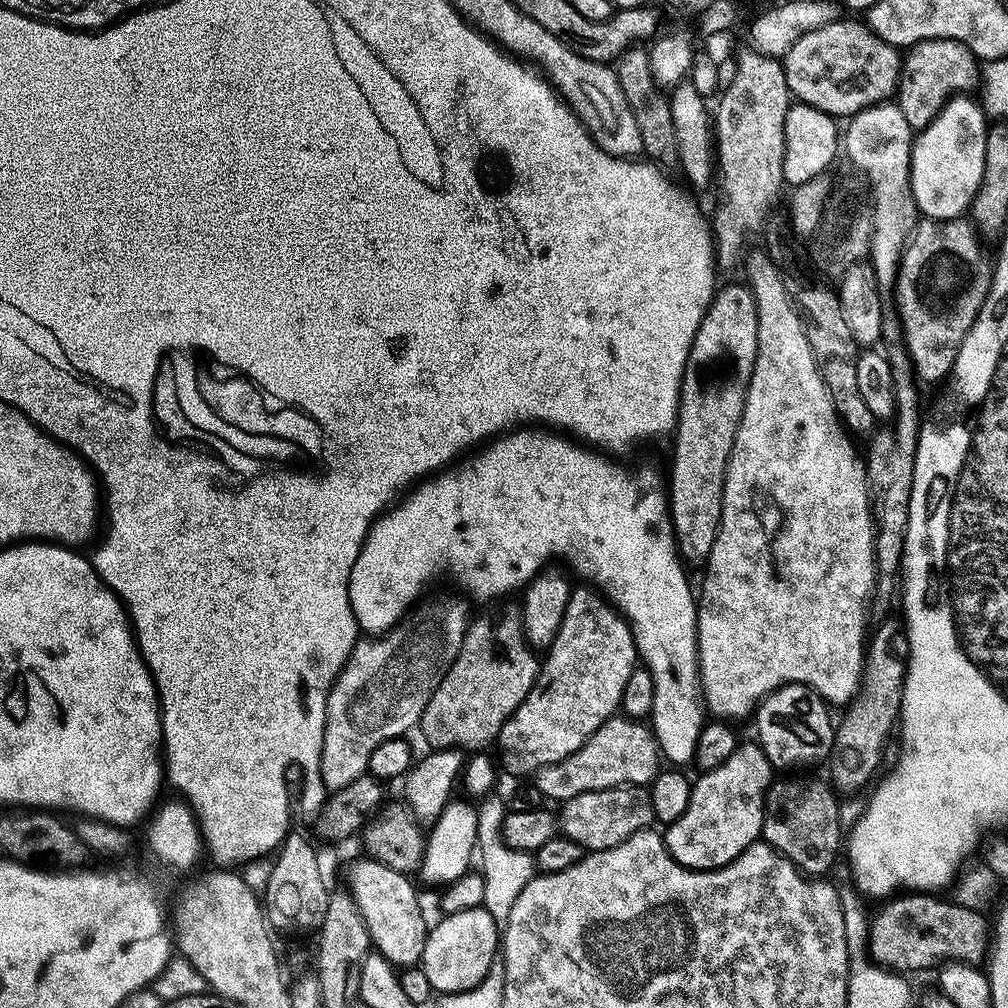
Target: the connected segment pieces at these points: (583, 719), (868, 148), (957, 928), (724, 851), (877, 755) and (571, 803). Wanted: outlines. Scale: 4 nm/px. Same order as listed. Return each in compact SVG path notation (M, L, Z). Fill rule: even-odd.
M577 587L573 591L566 606L566 618L562 618L562 630L558 630L558 638L547 649L534 690L530 690L526 702L518 706L518 710L502 730L498 749L500 748L500 756L504 759L505 770L512 776L532 778L543 768L549 768L578 754L578 750L586 746L588 739L598 734L604 723L621 711L626 682L630 682L638 667L636 640L632 637L632 627L627 620L599 591L588 588Z
M885 102L867 108L847 121L848 132L843 133L842 148L852 159L852 164L865 176L870 189L872 210L876 221L872 234L870 265L876 272L880 291L892 294L896 291L896 277L900 274L900 259L908 242L920 223L920 207L916 204L912 189L912 146L914 129L906 122L899 103Z
M904 894L885 903L885 908L871 921L872 960L881 968L900 974L948 961L983 965L989 959L990 941L994 936L990 920L983 916L983 911L964 909L955 902L947 904L940 899L944 898L936 894Z
M756 742L741 743L740 748L726 762L726 766L718 766L718 770L703 773L692 785L690 806L686 806L686 814L678 818L667 829L666 843L671 854L683 868L695 872L713 872L734 863L750 846L754 846L764 835L764 801L768 799L768 791L774 783L774 769L770 758L766 756Z
M901 621L886 622L876 632L865 653L864 681L859 695L847 709L847 716L837 725L835 751L830 765L834 774L835 789L852 794L866 787L877 772L884 754L886 737L895 731L900 716L901 698L907 665L896 657L896 642L905 641L907 631Z
M647 787L615 788L582 794L565 801L561 808L561 833L578 842L589 853L614 849L657 823L652 793Z

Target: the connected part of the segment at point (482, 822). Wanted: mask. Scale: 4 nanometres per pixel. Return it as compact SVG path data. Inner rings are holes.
M488 798L483 801L484 808L479 809L478 818L478 850L480 853L480 862L482 858L482 875L486 884L486 898L482 905L486 911L490 914L494 914L494 918L501 922L507 922L510 918L510 914L514 910L514 902L518 902L518 898L522 896L522 891L525 890L526 886L536 876L535 859L526 852L516 851L509 847L508 844L504 843L503 828L505 824L505 818L508 814L507 803L503 802L502 799Z

